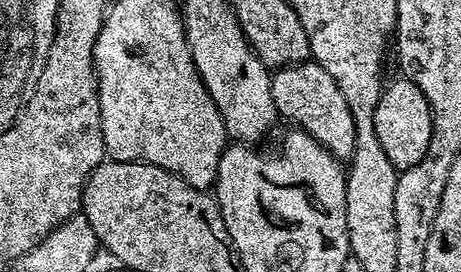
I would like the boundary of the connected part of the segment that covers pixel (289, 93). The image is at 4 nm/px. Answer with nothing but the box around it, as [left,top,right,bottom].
[270,60,354,159]

